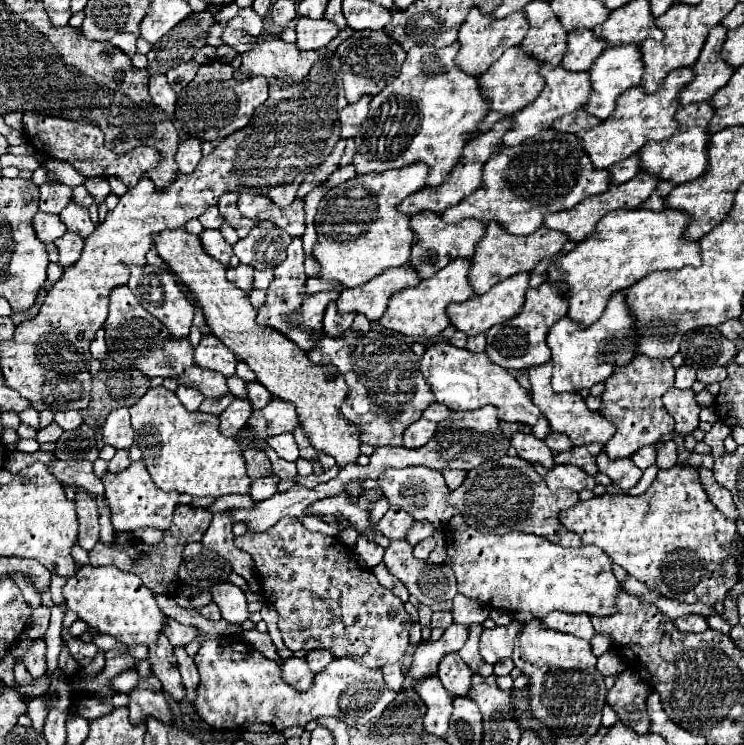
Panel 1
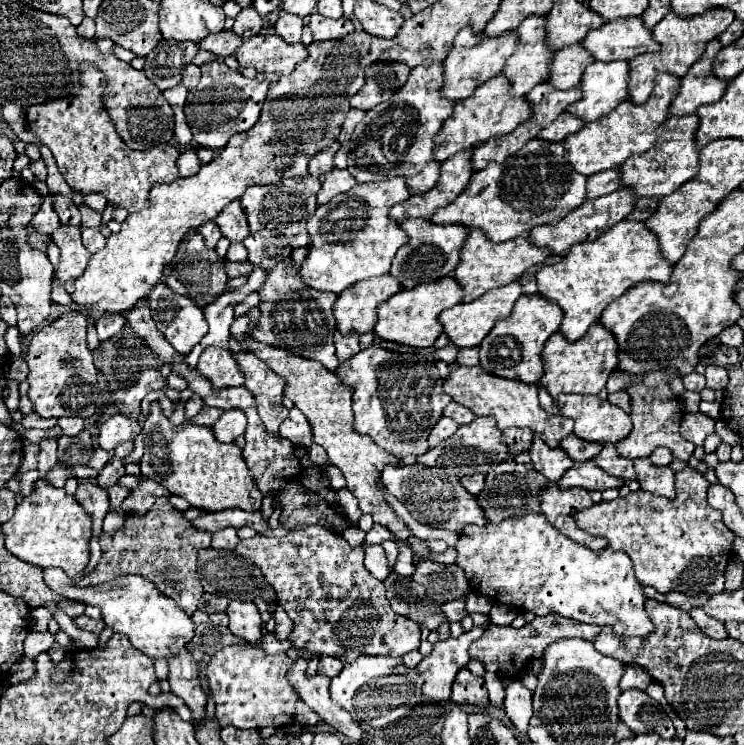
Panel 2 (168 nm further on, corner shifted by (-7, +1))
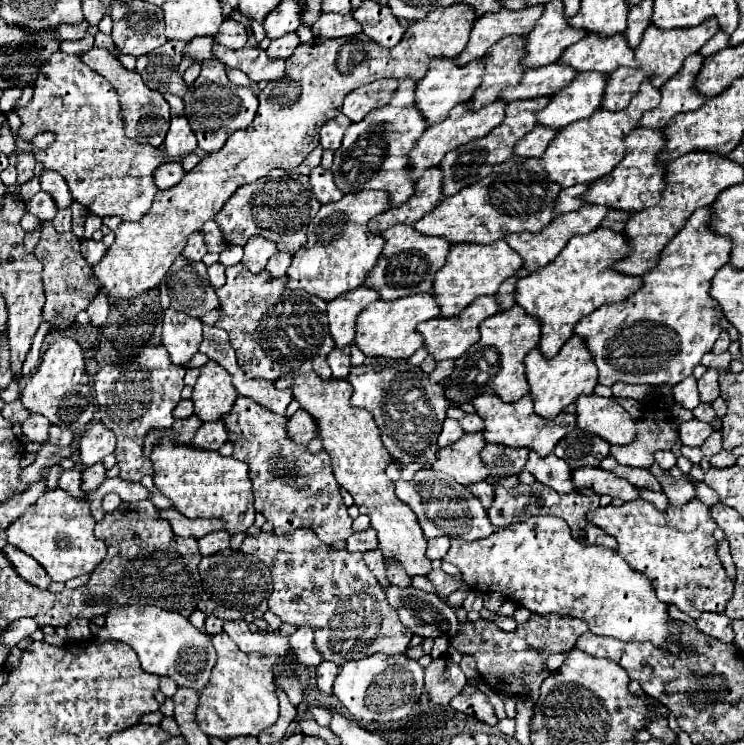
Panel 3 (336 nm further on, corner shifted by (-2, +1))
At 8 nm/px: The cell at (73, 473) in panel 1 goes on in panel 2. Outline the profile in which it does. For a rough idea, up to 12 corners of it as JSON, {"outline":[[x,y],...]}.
{"outline":[[62,464],[56,466],[44,476],[48,484],[62,488],[72,472]]}

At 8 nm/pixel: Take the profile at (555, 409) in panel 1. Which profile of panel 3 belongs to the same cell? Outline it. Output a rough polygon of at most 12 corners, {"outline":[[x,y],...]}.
{"outline":[[575,400],[577,428],[629,444],[635,420],[613,400]]}

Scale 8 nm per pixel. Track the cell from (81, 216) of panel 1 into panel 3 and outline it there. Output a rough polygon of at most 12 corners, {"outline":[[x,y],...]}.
{"outline":[[81,240],[81,254],[93,266],[107,252],[103,242]]}

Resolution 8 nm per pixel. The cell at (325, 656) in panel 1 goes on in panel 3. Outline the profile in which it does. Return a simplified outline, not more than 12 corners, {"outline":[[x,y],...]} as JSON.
{"outline":[[321,662],[315,668],[317,688],[331,694],[337,664]]}

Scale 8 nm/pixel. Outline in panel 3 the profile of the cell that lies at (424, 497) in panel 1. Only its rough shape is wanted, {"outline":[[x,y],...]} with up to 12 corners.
{"outline":[[401,482],[397,498],[425,538],[479,540],[495,532],[467,486]]}

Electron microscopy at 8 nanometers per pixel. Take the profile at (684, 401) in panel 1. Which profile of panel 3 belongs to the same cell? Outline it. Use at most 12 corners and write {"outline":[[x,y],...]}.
{"outline":[[697,418],[679,424],[685,446],[701,446],[711,424]]}

